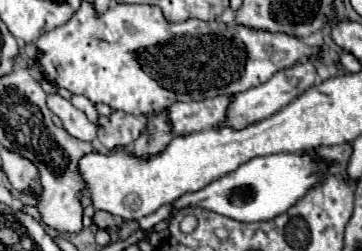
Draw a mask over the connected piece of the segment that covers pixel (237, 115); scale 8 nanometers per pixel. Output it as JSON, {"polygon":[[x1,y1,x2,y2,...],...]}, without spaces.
{"polygon":[[302,60,300,64,292,66,292,68,284,68,280,72,276,72,276,76,272,76,272,80,248,88,244,92,238,92,228,108,228,120,224,124,232,124,232,128,244,128,244,124,252,124,252,120,264,120,264,116,272,116,272,112,278,112,280,108,284,108,284,104,292,102,296,96,300,96,300,92,308,90,312,84,316,84,318,74,316,68,310,60]]}

